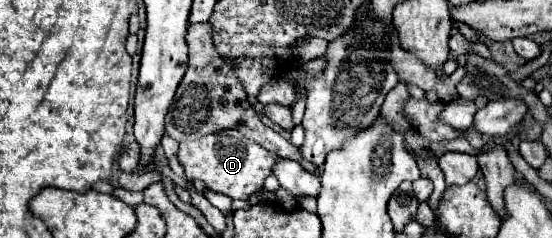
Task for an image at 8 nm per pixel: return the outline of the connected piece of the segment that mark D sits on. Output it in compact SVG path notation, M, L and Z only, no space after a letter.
M224 129L204 135L198 141L182 141L178 149L178 161L190 181L200 179L214 193L242 199L256 195L264 187L264 179L272 175L278 157L276 153L266 151L262 145L256 145L252 139L244 137L240 131Z

